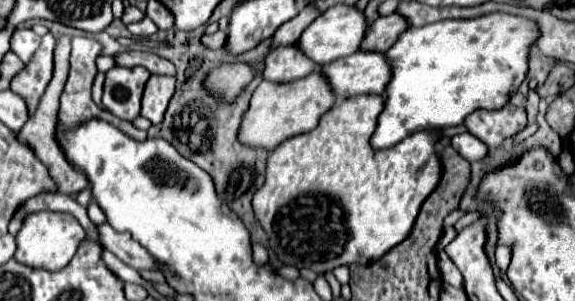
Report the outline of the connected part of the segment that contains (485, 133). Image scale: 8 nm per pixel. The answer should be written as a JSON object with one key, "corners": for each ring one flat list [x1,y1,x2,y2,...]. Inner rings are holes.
{"corners":[[513,104,503,106,501,110,481,110,473,112,465,120,467,130,485,142,489,148,501,146,505,138,515,136,527,126,527,114,523,108,515,108]]}

